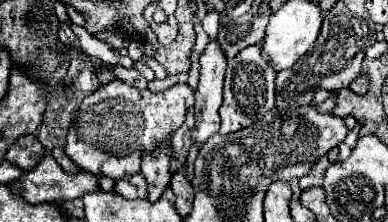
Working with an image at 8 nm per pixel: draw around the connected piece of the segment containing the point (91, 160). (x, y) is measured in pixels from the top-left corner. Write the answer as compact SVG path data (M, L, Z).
M114 80L90 94L86 104L74 112L64 152L90 174L120 180L138 174L142 156L172 138L182 126L186 112L194 106L194 92L188 84L176 84L166 92L154 94L148 88L138 90L122 80Z

